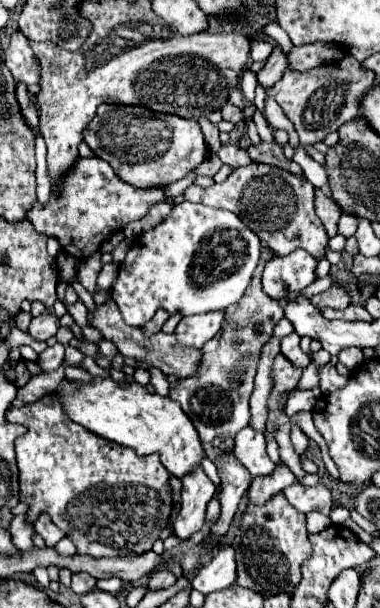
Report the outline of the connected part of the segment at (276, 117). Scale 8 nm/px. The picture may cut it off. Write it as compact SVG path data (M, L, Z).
M268 89L268 97L266 97L266 109L264 109L264 117L266 121L274 127L274 129L286 129L290 135L290 141L294 147L298 147L298 135L294 131L294 125L288 121L288 117L284 115L284 111L280 109L280 105L272 99L270 89Z

